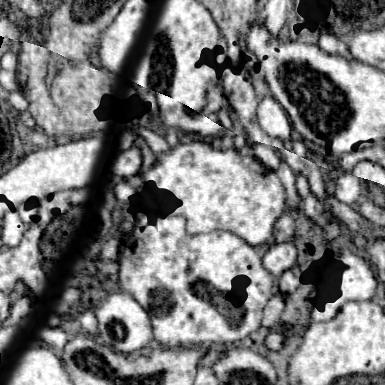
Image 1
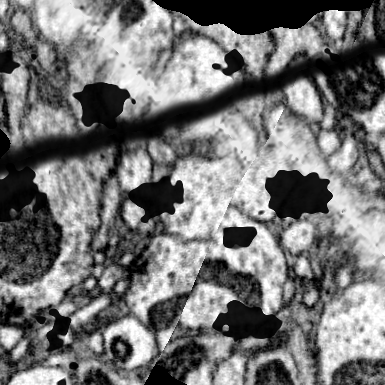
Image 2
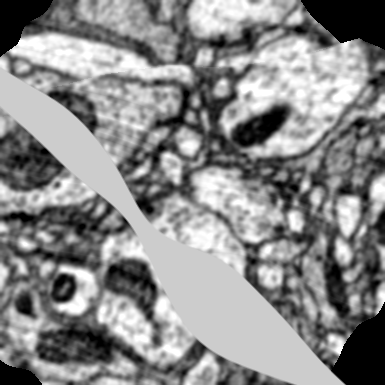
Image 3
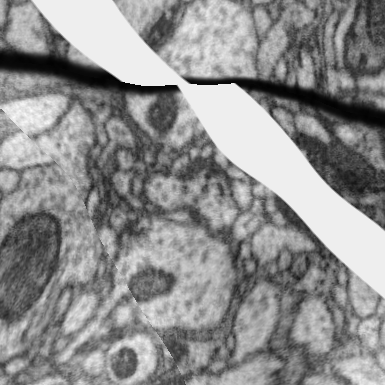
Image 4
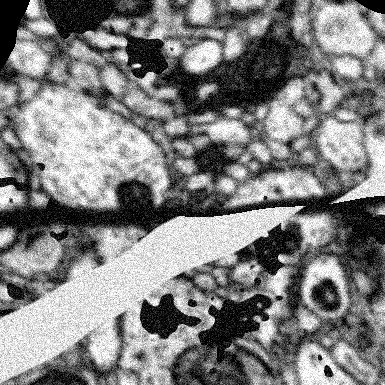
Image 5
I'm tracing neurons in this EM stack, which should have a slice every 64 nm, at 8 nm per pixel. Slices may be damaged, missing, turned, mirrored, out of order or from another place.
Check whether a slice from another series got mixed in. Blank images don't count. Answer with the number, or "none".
none

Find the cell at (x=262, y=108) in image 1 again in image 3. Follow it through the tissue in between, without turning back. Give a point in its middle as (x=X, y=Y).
(x=349, y=206)

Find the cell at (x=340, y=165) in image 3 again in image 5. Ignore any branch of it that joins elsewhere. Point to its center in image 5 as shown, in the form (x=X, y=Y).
(x=138, y=100)

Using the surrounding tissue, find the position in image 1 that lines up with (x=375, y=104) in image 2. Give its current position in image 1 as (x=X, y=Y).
(x=347, y=130)

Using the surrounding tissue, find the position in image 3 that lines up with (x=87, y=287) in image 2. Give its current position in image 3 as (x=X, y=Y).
(x=72, y=213)

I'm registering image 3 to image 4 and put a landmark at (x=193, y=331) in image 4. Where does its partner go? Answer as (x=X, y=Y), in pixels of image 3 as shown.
(x=140, y=353)

